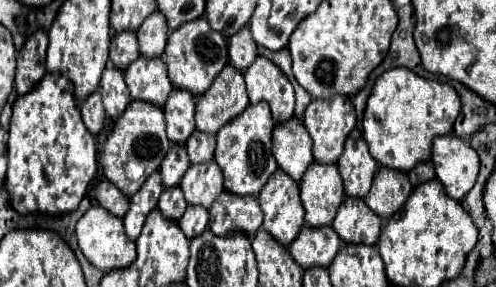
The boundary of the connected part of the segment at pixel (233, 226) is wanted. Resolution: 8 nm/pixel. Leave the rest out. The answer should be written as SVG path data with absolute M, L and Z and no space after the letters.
M222 191L210 207L208 227L216 235L242 231L244 235L252 237L262 227L262 209L250 195L242 197Z

